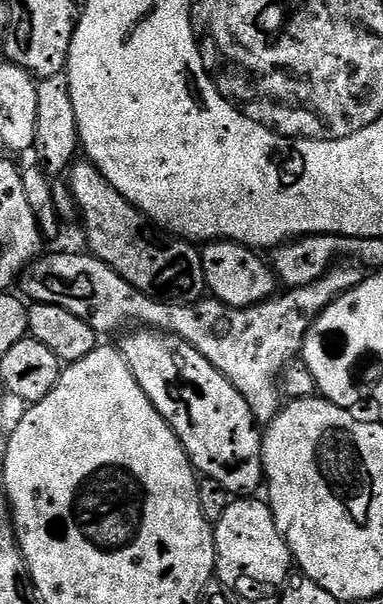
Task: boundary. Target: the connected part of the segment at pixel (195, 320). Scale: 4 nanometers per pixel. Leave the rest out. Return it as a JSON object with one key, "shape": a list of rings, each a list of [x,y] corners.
{"shape":[[[59,252],[56,256],[40,255],[23,269],[18,277],[18,287],[23,287],[22,295],[28,301],[49,306],[61,306],[61,310],[69,310],[69,314],[77,314],[93,330],[100,334],[119,332],[138,326],[143,330],[165,332],[172,336],[179,336],[193,346],[193,350],[200,352],[218,372],[249,402],[255,423],[260,426],[270,424],[272,418],[279,414],[281,407],[281,377],[283,367],[289,361],[296,359],[303,351],[303,343],[311,323],[315,321],[325,309],[337,298],[341,298],[349,290],[353,290],[365,279],[365,272],[354,262],[339,262],[330,268],[317,282],[309,282],[309,286],[288,288],[278,294],[262,300],[248,308],[231,308],[225,302],[214,298],[198,300],[196,304],[162,304],[159,300],[141,294],[117,270],[113,270],[96,256],[79,252]]]}

